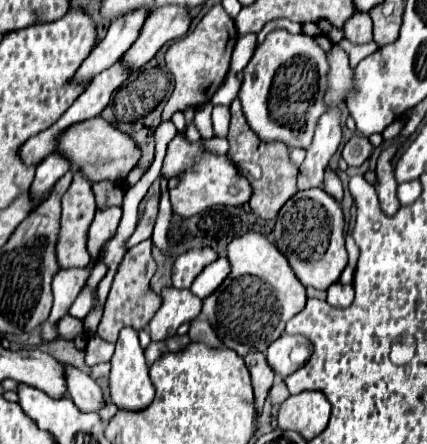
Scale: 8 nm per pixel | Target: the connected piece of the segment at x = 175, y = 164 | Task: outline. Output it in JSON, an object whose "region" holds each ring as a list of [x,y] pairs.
{"region":[[[178,134],[172,144],[168,144],[168,152],[162,166],[162,178],[178,178],[178,186],[170,190],[170,202],[172,212],[180,218],[190,218],[206,208],[212,208],[216,204],[228,204],[228,206],[240,206],[246,204],[252,196],[250,182],[236,172],[236,166],[226,160],[226,156],[210,154],[208,150],[202,152],[202,142],[188,142],[184,134]]]}

